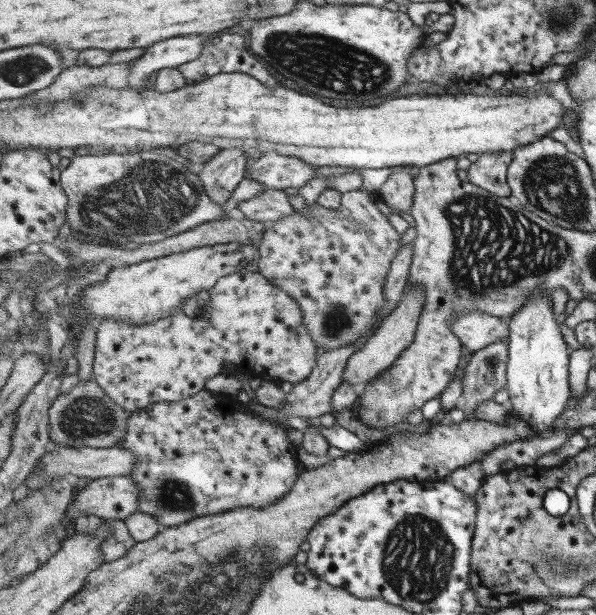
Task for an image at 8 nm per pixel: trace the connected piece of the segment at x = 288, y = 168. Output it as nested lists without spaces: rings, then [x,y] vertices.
[[[267,151],[266,153],[262,152],[262,156],[254,161],[250,166],[250,169],[247,169],[247,177],[248,179],[258,181],[258,183],[266,189],[276,189],[280,191],[288,188],[299,189],[306,185],[310,179],[316,177],[314,171],[319,167],[320,165],[312,165],[299,157],[292,157],[291,155],[282,155],[281,153]]]

